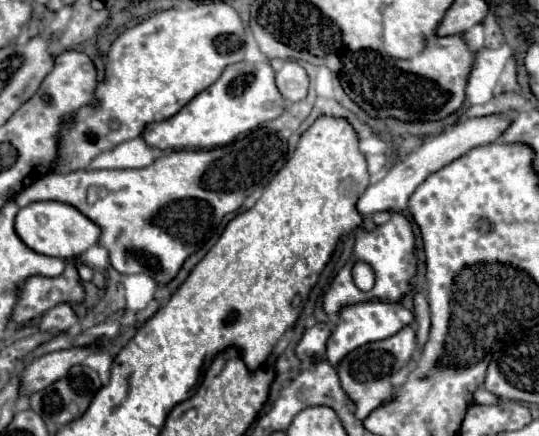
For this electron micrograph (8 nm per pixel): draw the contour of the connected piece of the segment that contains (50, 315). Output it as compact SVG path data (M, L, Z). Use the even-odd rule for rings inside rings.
M63 302L63 304L57 304L55 308L51 308L51 310L47 310L45 314L43 314L43 318L41 318L41 322L39 322L39 328L41 330L61 330L61 332L65 332L65 330L69 330L73 324L77 324L79 322L79 316L77 316L77 312L71 308L71 304L67 304L67 302Z

